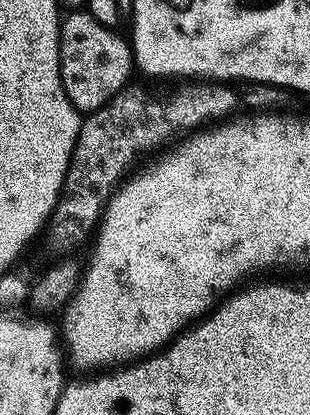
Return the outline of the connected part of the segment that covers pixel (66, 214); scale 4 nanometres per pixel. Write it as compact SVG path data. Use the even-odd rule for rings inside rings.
M220 81L185 83L188 84L178 88L172 99L172 115L164 108L162 100L151 99L142 88L129 85L81 122L70 165L66 169L66 177L60 190L60 200L57 201L46 227L48 247L56 257L71 256L71 251L87 235L89 238L93 234L105 203L125 176L124 170L142 151L154 146L159 139L170 138L176 131L176 123L192 129L237 110L236 95L228 88L231 86Z

